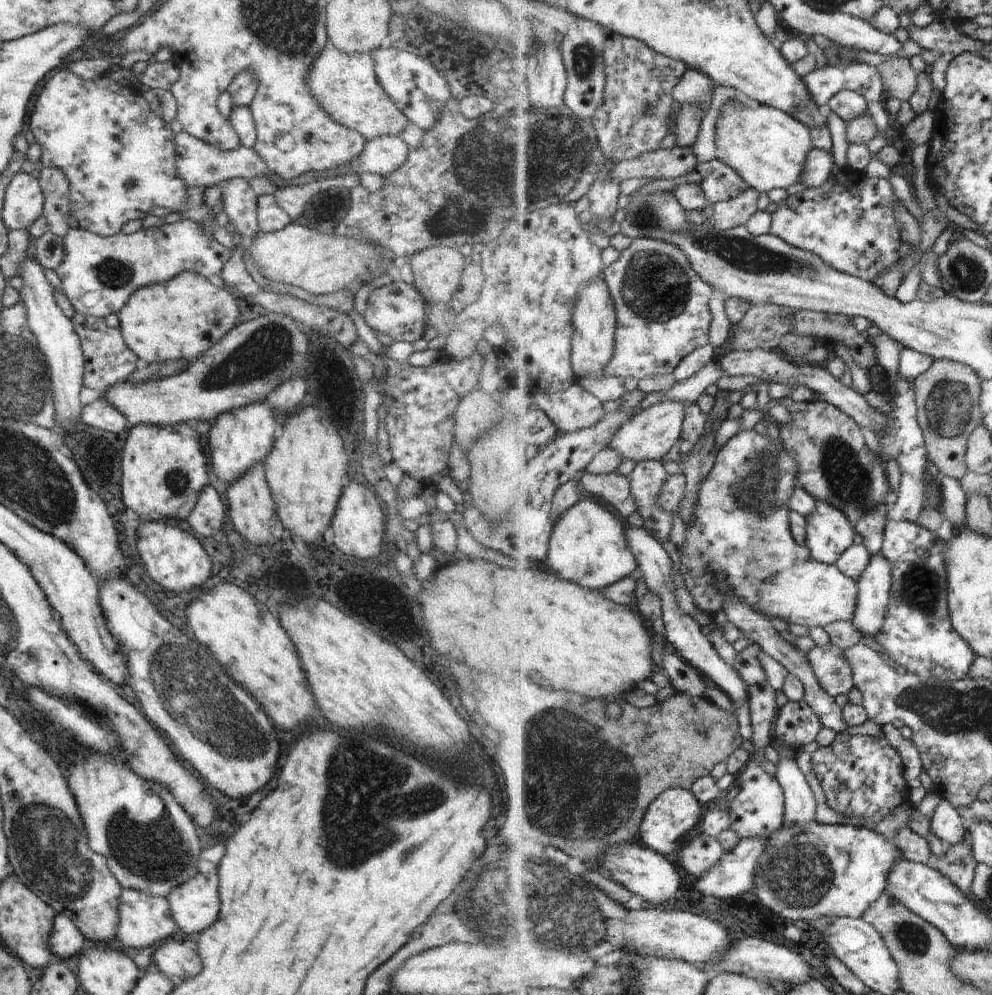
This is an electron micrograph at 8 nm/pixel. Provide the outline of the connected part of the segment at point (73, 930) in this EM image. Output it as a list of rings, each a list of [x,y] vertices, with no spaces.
[[[56,913],[50,935],[50,950],[60,961],[76,958],[81,951],[90,945],[82,936],[82,932],[74,926],[74,922],[66,914]]]

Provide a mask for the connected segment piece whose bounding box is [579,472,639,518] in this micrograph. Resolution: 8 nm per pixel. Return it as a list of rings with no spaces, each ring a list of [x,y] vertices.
[[[584,472],[580,477],[582,490],[586,491],[587,496],[594,498],[604,498],[610,502],[619,512],[628,518],[634,512],[638,512],[638,502],[634,500],[633,486],[631,479],[624,474],[592,474]]]

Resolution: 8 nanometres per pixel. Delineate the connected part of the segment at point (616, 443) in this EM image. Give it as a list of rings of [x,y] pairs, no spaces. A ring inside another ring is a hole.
[[[668,400],[643,409],[622,425],[614,435],[610,447],[618,450],[624,459],[634,460],[637,463],[644,460],[664,461],[668,452],[683,440],[688,406],[692,406],[692,402]]]

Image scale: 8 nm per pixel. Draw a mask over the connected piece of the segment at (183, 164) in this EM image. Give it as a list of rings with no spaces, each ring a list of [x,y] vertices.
[[[184,130],[175,134],[174,168],[176,168],[178,176],[182,178],[182,182],[184,182],[187,187],[210,187],[233,178],[244,178],[244,180],[249,180],[250,178],[261,177],[272,179],[278,188],[287,187],[284,184],[286,179],[276,176],[274,172],[270,172],[270,168],[268,168],[267,164],[264,164],[264,160],[256,154],[253,148],[247,148],[241,145],[241,147],[236,150],[224,152],[224,150],[212,146],[212,144],[206,144],[203,140],[198,140],[198,138],[190,136],[190,134]]]

